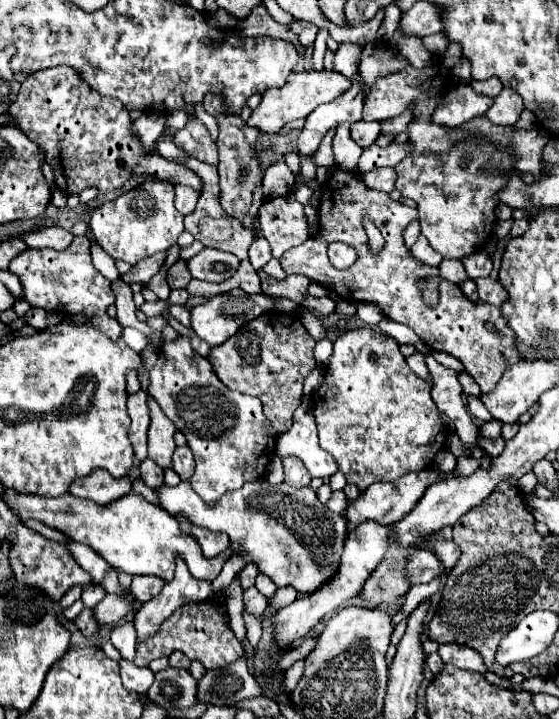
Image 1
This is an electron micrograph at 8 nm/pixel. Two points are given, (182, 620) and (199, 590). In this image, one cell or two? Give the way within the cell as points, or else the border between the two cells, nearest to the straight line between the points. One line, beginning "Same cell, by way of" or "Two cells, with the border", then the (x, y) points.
Two cells, with the border (137, 643), (154, 637), (161, 628), (161, 625), (183, 605), (197, 604), (201, 601), (213, 599)

